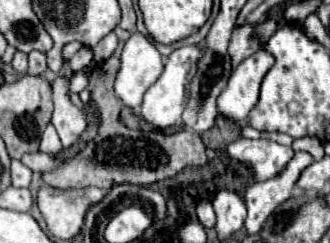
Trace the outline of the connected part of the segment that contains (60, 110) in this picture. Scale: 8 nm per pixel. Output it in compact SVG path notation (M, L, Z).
M56 77L54 81L54 115L52 125L56 127L60 141L64 147L70 147L76 143L76 139L86 129L86 115L74 107L68 99L68 85L70 77Z

